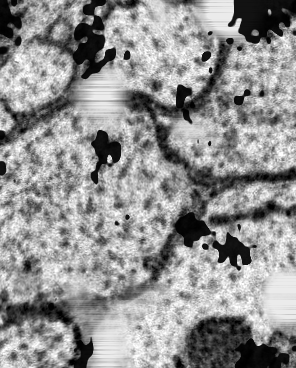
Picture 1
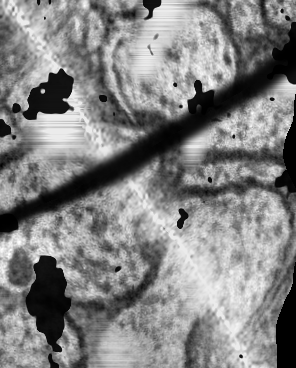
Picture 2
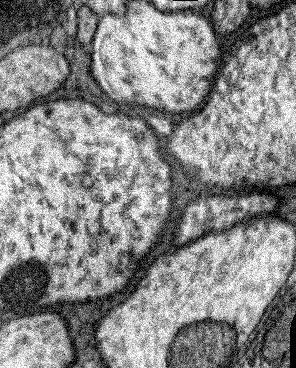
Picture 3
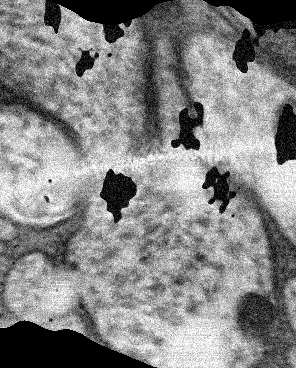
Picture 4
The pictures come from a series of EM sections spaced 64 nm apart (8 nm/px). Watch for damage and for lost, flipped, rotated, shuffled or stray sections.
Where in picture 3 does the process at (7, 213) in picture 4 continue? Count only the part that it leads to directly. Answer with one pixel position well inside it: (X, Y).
(164, 68)

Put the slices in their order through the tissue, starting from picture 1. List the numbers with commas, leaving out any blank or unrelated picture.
1, 2, 4, 3

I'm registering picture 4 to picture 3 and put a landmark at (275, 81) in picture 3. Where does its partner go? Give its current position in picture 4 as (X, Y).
(44, 41)

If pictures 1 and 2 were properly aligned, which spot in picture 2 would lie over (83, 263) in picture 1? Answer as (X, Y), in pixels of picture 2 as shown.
(79, 257)

